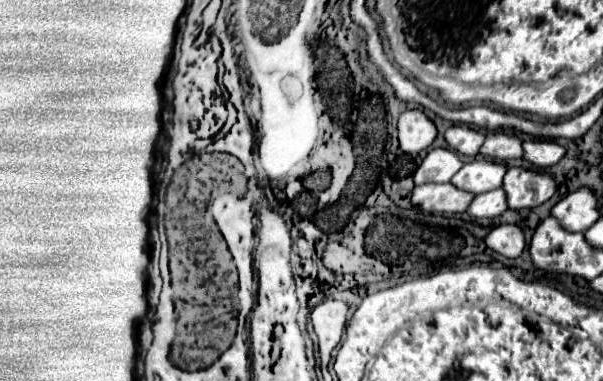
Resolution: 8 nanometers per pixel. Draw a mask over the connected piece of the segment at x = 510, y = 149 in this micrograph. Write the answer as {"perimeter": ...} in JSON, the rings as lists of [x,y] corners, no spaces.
{"perimeter":[[[489,132],[483,146],[481,154],[493,158],[493,160],[511,160],[511,158],[521,158],[523,156],[523,140],[515,132]]]}

